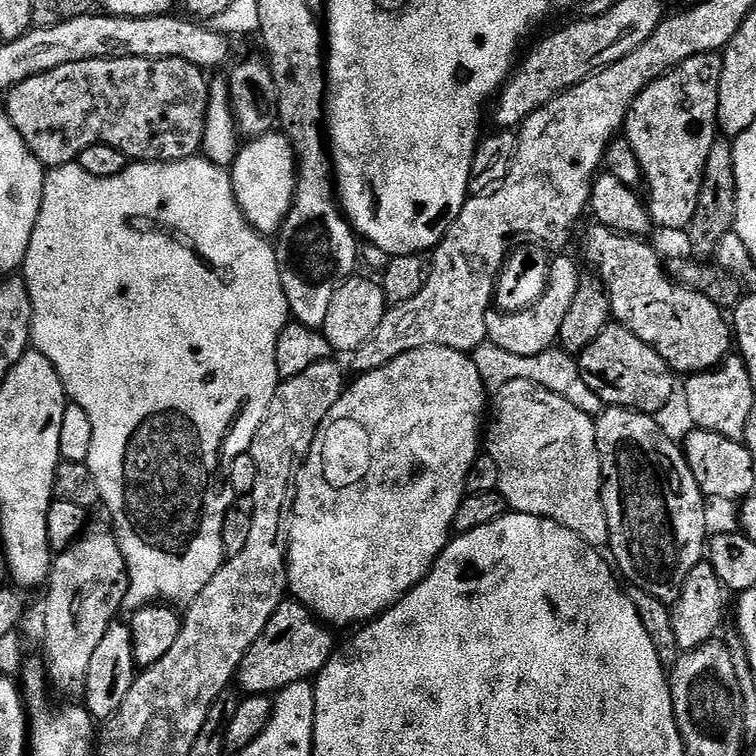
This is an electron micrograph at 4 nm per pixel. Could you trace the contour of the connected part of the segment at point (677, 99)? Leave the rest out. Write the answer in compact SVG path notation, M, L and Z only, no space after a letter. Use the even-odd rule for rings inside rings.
M720 52L698 54L677 68L658 78L634 102L624 119L623 139L630 142L634 154L640 163L640 175L643 183L648 184L646 203L652 215L652 223L659 228L687 229L694 218L694 210L698 210L698 194L702 190L702 178L706 170L706 162L710 158L710 146L718 139L716 119L718 118L718 82L722 82L723 55Z

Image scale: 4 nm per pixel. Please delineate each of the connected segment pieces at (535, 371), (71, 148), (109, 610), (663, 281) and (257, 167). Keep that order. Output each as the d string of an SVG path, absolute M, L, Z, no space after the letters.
M485 342L476 348L472 357L487 389L501 388L510 381L530 381L566 398L571 405L577 406L587 416L595 418L603 412L604 405L601 399L582 382L579 361L564 349L551 348L543 351L542 354L518 355L509 354L502 347Z
M109 56L107 60L87 60L86 62L70 62L66 66L58 66L54 70L46 70L46 74L38 74L34 78L26 78L18 86L14 86L7 93L6 103L8 106L8 117L14 122L14 130L22 134L26 146L40 159L45 169L61 168L67 164L75 164L79 161L82 150L86 146L101 144L102 146L114 146L125 152L132 162L155 162L157 164L169 164L179 160L188 160L191 156L197 155L203 146L204 116L207 114L208 94L210 80L205 69L197 64L191 64L178 58L114 58Z
M111 527L85 530L74 543L53 559L52 572L46 581L48 597L44 600L44 652L48 683L64 696L83 697L86 673L90 670L90 658L98 642L102 642L106 630L124 608L128 589L128 571L116 533Z
M598 223L591 227L584 236L584 256L608 292L612 320L642 338L672 367L673 373L695 374L720 367L734 348L734 333L725 309L676 283L647 239L623 236Z
M276 130L249 139L239 149L230 171L234 198L248 223L261 234L279 232L296 193L296 155L292 143Z

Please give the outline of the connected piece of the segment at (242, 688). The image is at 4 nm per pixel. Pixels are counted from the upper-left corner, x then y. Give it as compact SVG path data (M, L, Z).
M292 598L285 599L278 610L274 610L266 630L254 646L246 650L246 658L242 658L236 671L235 683L239 691L249 696L275 694L294 682L311 681L319 676L334 651L332 636L327 631L331 632L305 604Z

